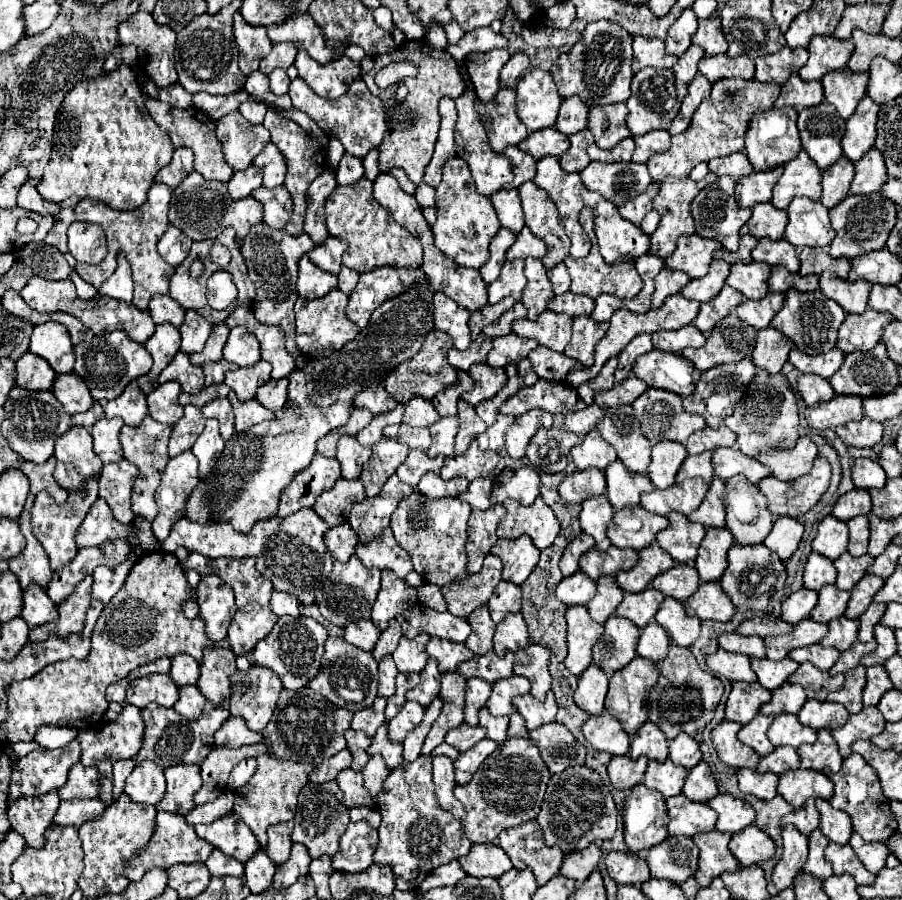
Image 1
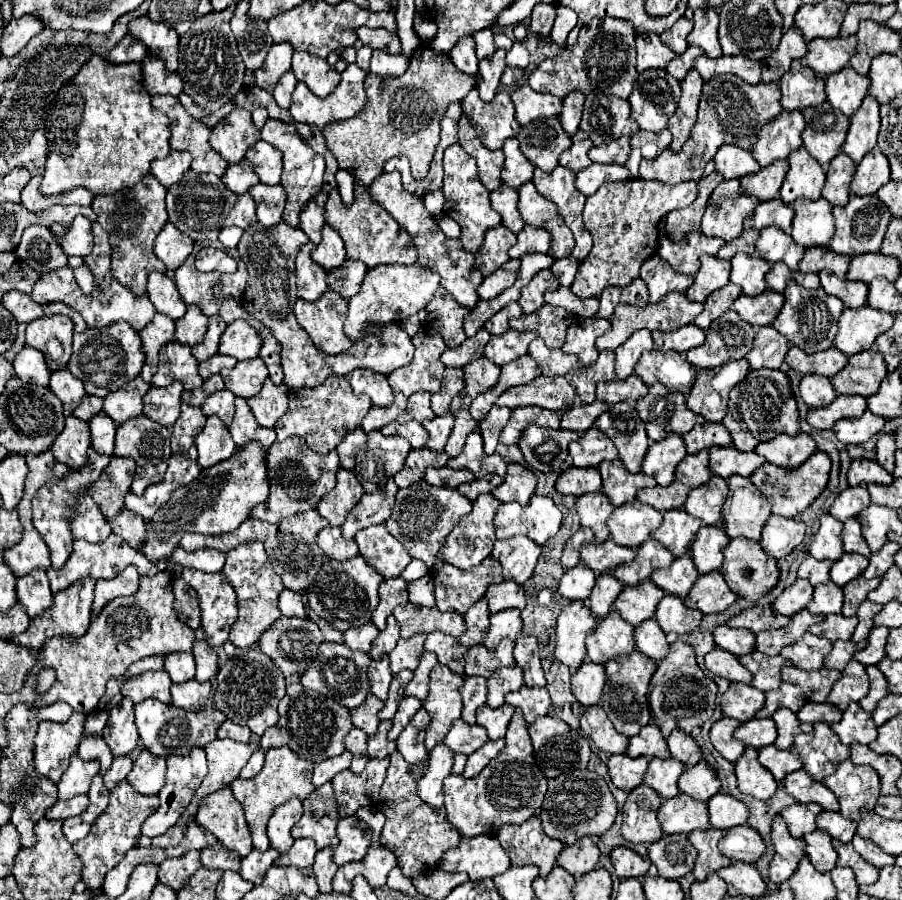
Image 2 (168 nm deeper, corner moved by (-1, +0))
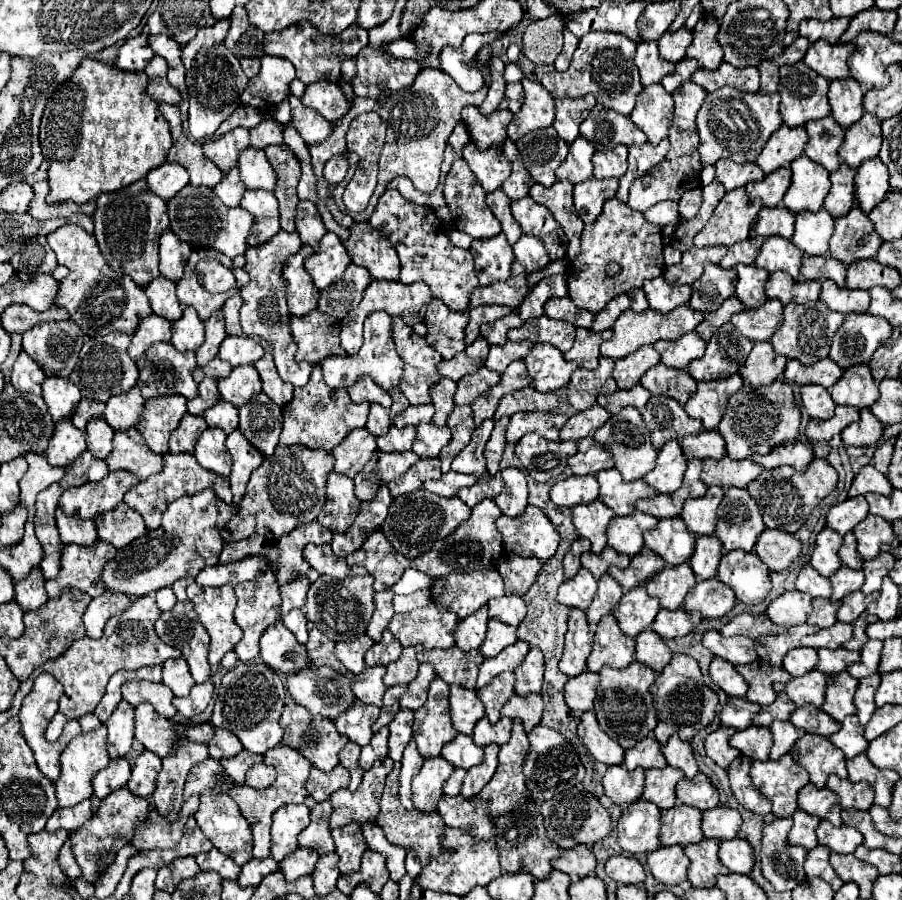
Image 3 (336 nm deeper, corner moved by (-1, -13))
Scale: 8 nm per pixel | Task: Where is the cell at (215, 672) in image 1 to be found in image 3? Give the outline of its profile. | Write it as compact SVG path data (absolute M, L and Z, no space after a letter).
M189 600L177 602L173 610L163 612L155 622L155 630L165 644L175 646L183 652L183 658L187 660L191 676L197 684L203 684L207 682L207 678L213 676L207 662L209 634L199 624Z

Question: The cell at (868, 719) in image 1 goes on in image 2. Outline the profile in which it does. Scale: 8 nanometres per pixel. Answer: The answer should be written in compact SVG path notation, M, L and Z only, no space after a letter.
M851 703L845 713L843 719L835 725L831 725L831 729L837 733L837 737L843 741L843 745L851 745L851 743L871 743L877 737L877 727L873 723L871 713L863 711L857 703Z

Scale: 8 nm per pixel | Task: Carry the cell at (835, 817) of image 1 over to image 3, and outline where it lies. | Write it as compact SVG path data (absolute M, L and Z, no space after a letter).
M825 820L817 826L817 838L819 838L819 844L827 846L831 852L837 852L837 854L851 854L863 842L863 836L859 834L859 830L845 824L833 826L831 822L825 822Z

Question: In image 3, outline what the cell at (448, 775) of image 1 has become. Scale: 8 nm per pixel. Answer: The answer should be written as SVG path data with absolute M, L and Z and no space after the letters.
M441 756L427 758L423 762L421 772L413 778L413 804L417 810L423 810L425 814L435 812L435 806L443 796L443 784L453 770L455 768Z

